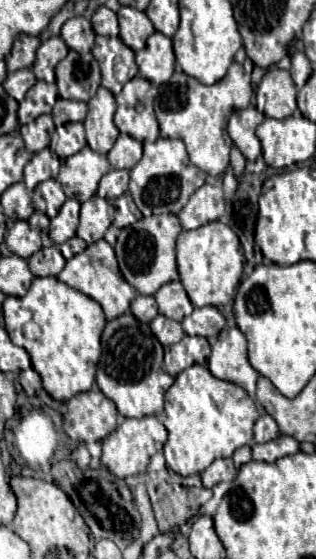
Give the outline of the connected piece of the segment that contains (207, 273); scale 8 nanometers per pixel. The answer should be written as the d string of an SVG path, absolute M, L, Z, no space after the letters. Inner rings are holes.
M212 221L192 231L182 231L176 239L176 261L180 281L194 307L226 305L234 299L236 287L242 277L244 251L240 249L238 235L224 223Z

